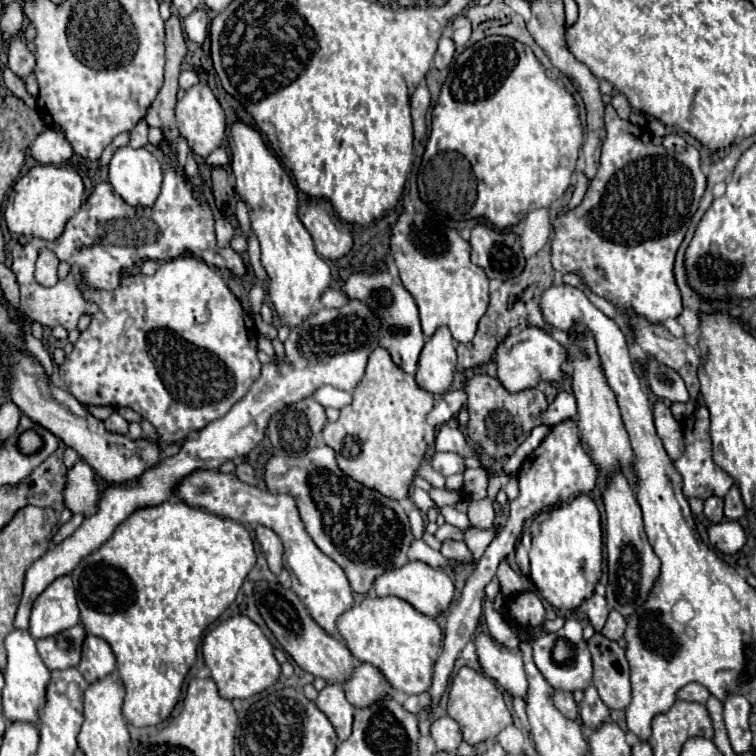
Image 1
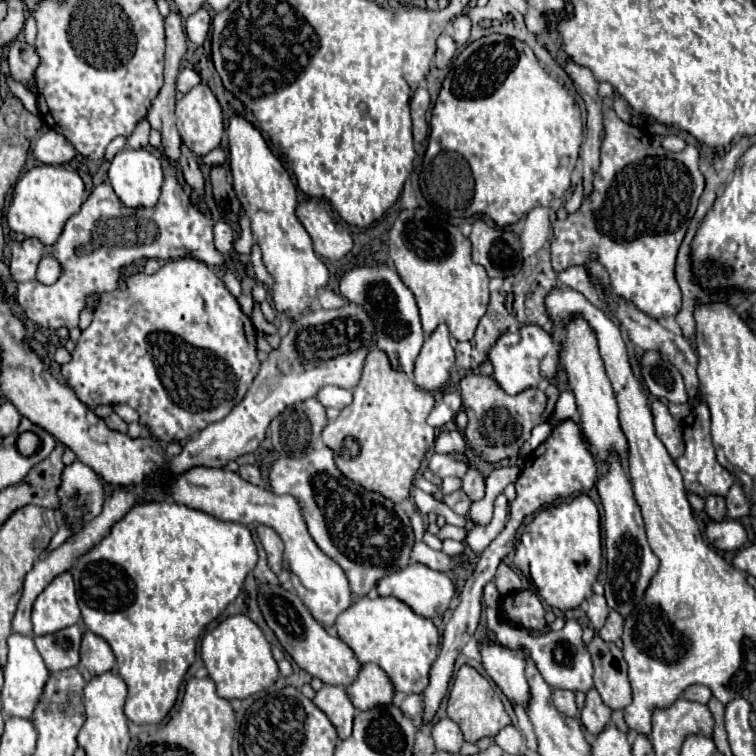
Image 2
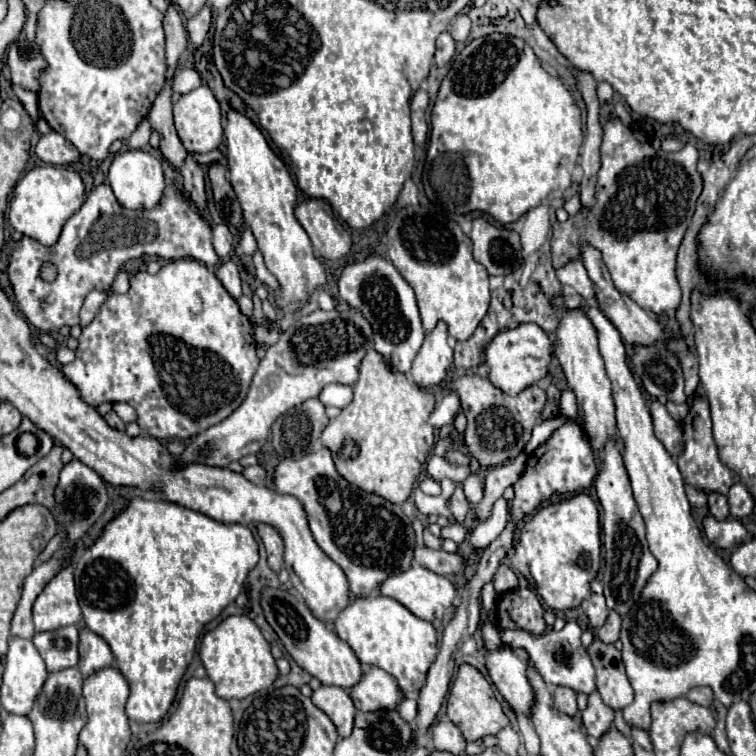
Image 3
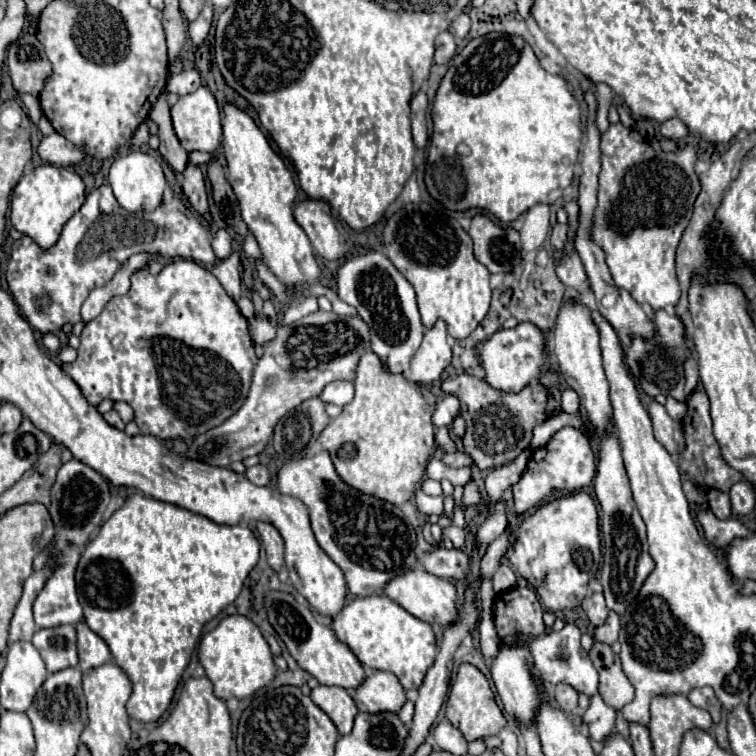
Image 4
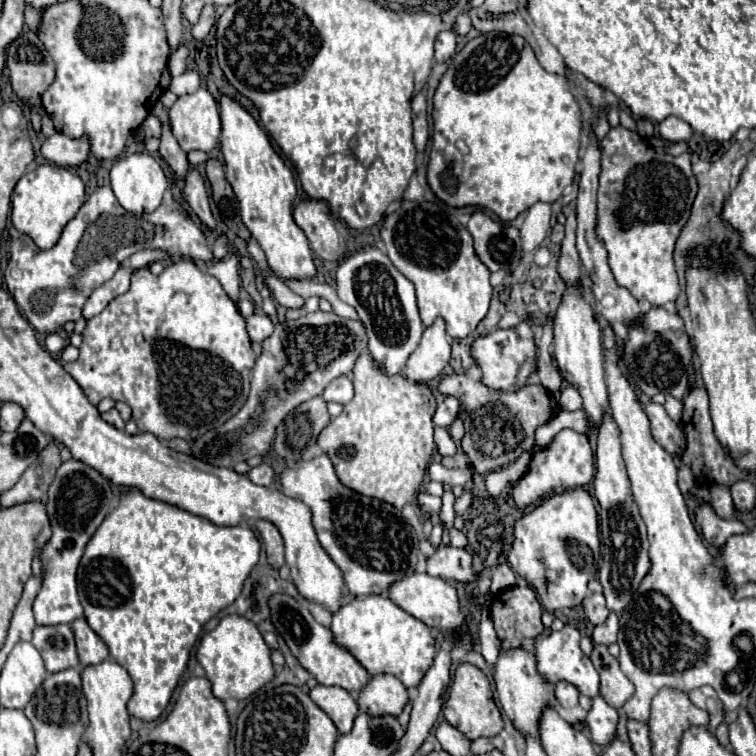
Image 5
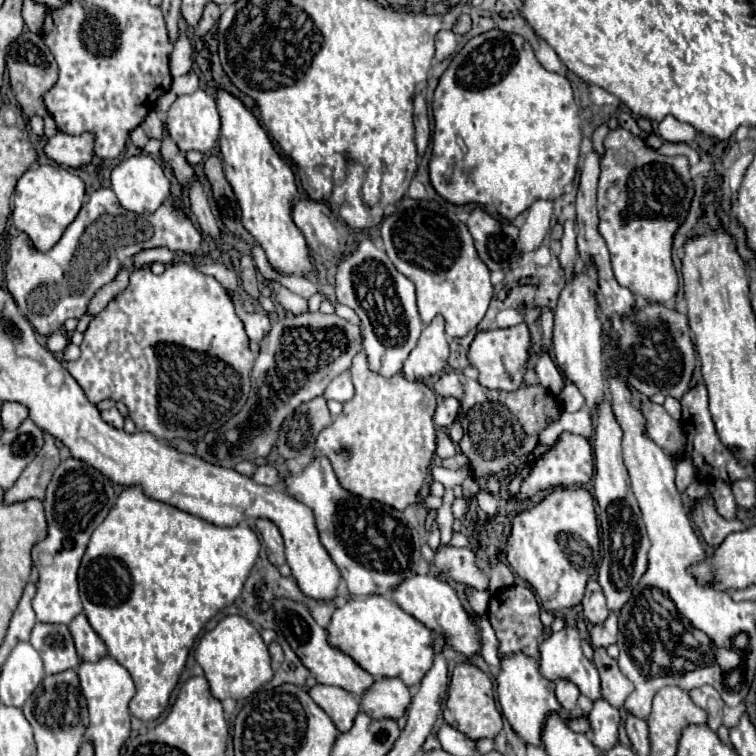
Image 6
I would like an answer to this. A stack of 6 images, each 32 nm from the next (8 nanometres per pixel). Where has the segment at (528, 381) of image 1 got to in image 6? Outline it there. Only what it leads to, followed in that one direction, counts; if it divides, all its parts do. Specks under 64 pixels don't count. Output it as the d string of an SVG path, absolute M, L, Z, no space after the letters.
M526 322L514 326L514 328L498 328L498 330L488 330L488 332L478 332L474 342L470 344L468 350L468 360L474 368L478 368L480 376L478 382L486 388L494 390L518 390L524 384L524 374L528 370L532 354L532 338Z

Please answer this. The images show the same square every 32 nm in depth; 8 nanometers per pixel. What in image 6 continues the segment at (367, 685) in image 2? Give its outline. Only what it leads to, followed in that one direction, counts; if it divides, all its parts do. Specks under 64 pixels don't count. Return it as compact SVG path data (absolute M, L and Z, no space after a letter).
M376 678L374 684L360 696L360 712L380 720L404 716L412 696L400 678Z

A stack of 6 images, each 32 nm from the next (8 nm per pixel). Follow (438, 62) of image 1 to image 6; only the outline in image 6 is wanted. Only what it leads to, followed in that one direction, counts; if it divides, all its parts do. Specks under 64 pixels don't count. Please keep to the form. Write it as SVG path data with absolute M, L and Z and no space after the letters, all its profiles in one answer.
M442 30L436 36L436 58L442 62L456 52L456 34L452 30Z

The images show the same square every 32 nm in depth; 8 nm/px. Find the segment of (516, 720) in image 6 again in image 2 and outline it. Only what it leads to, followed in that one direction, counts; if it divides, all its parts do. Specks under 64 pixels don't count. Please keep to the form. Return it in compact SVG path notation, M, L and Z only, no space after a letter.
M488 638L480 640L480 656L486 674L500 686L510 702L528 706L528 682L524 676L524 652L500 646Z

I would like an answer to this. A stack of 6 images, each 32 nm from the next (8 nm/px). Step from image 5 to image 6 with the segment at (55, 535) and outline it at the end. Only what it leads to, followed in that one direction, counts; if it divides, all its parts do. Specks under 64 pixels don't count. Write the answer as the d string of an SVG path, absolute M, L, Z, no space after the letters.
M68 458L56 468L44 500L48 536L32 548L32 560L40 572L38 592L32 602L38 622L68 624L82 612L76 580L78 566L92 532L108 516L114 500L112 482L82 460Z

